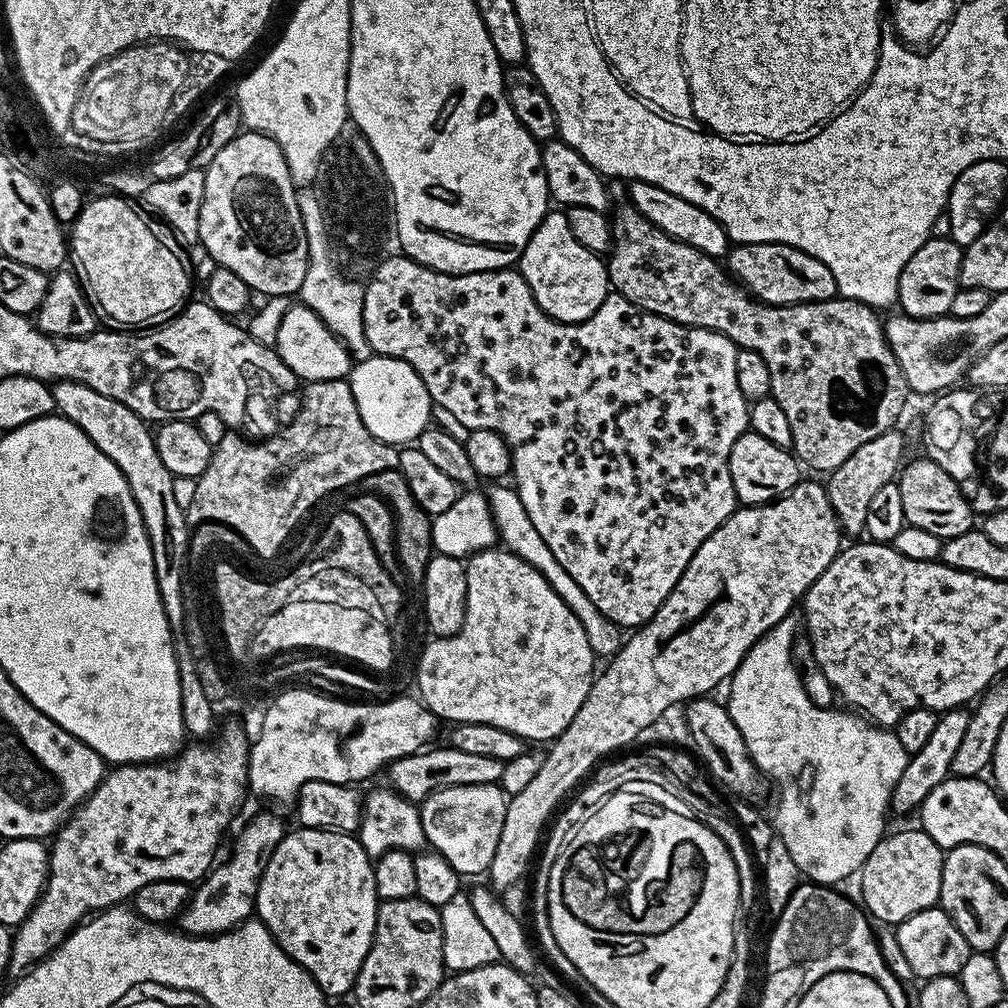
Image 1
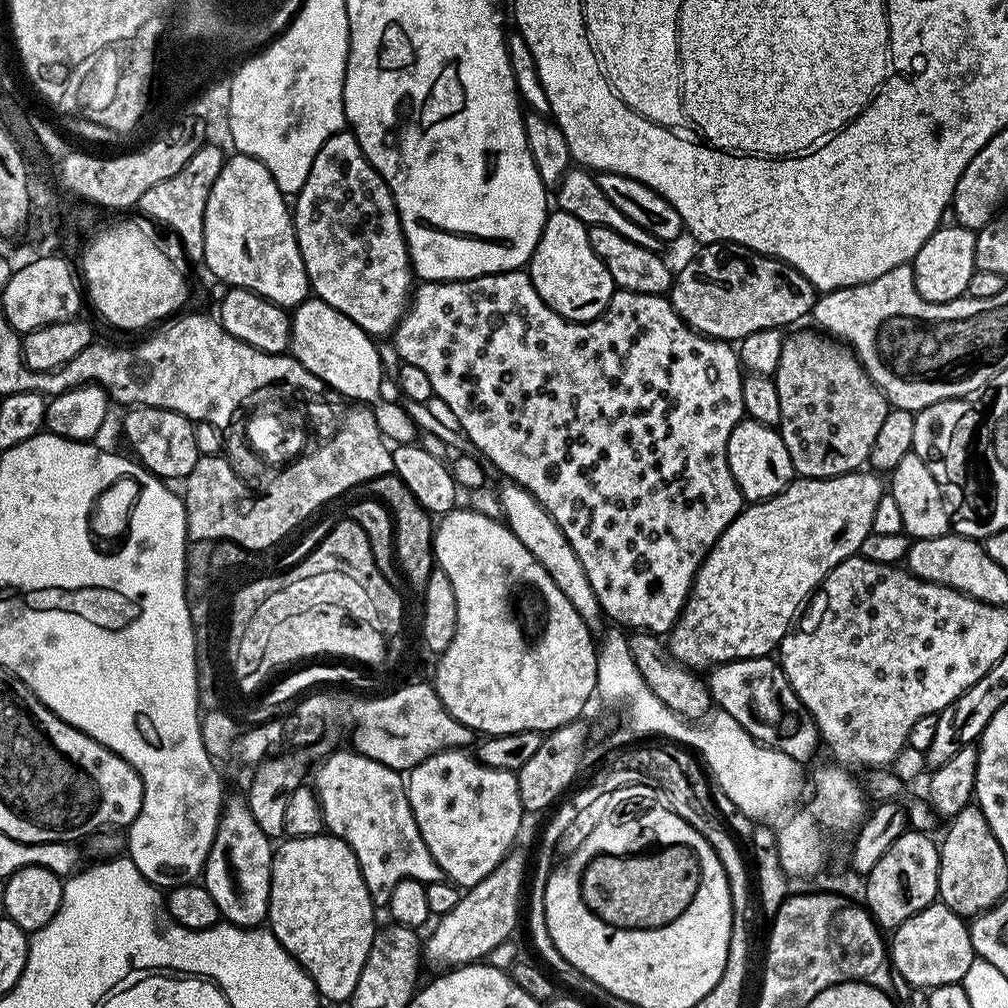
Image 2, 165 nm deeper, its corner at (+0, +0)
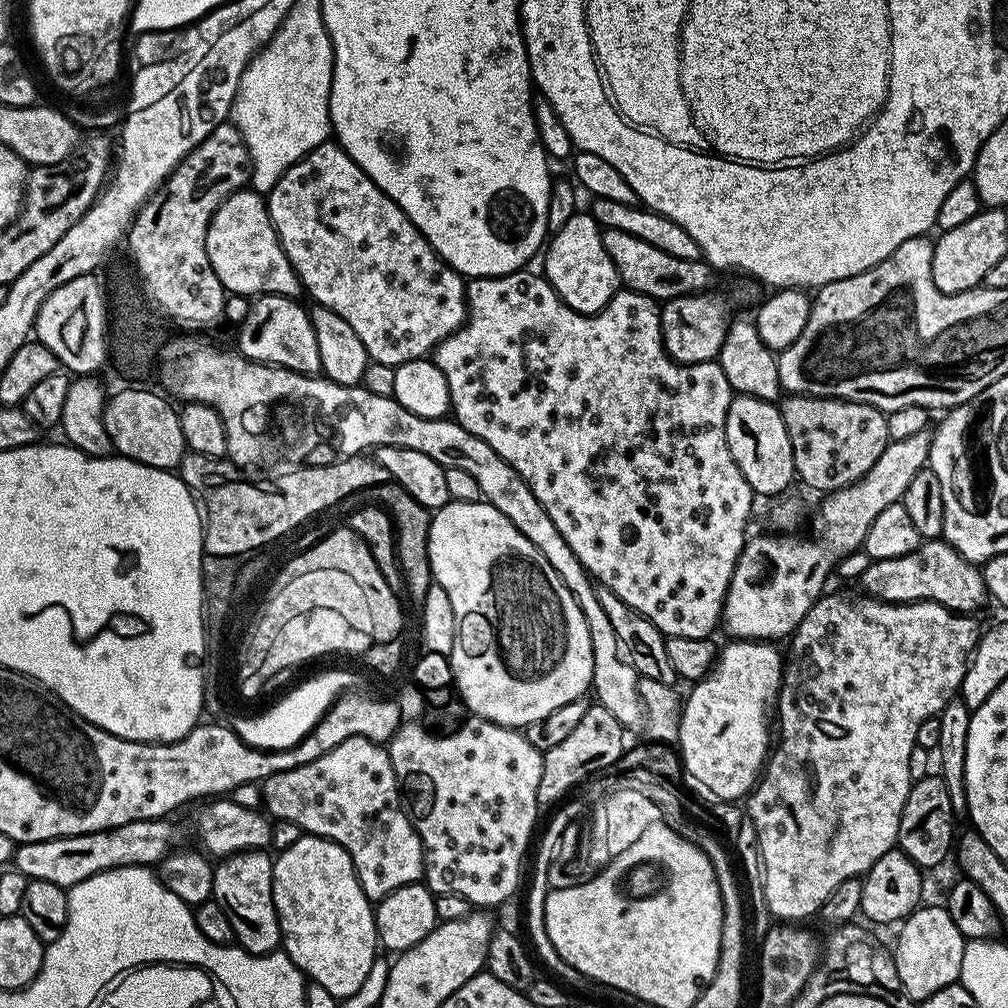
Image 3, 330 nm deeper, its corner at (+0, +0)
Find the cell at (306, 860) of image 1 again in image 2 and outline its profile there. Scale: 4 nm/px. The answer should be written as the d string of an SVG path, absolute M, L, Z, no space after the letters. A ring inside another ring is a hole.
M298 836L283 843L272 854L267 927L308 971L325 1001L347 1002L374 942L377 905L366 890L356 855L337 836Z

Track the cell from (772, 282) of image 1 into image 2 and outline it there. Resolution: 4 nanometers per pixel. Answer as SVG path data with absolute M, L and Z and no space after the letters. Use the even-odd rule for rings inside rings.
M705 244L699 250L701 252L673 279L670 299L673 310L694 331L704 336L710 336L714 340L739 342L758 330L784 330L789 326L799 325L796 323L803 316L805 319L817 302L818 293L815 286L797 268L778 258L764 256L744 244Z

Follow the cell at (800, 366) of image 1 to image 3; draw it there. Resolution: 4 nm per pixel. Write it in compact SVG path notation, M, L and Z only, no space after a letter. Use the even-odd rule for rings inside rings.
M789 395L787 399L779 409L790 434L799 483L819 494L837 492L861 480L890 443L888 417L872 404L824 396Z

